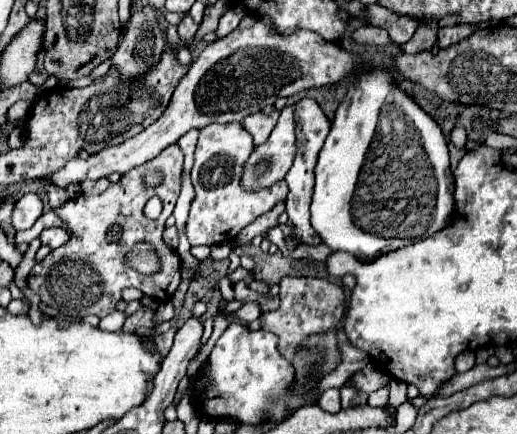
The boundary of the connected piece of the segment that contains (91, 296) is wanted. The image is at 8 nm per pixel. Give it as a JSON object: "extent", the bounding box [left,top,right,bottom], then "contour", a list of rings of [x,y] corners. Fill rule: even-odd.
{"extent":[27,144,183,318],"contour":[[[171,144],[151,162],[123,174],[123,178],[117,184],[111,184],[103,194],[99,196],[81,194],[73,200],[67,200],[63,206],[55,208],[59,218],[79,236],[71,236],[67,244],[51,250],[51,254],[45,260],[33,266],[27,278],[29,288],[41,296],[41,302],[61,310],[67,316],[95,314],[103,318],[115,310],[115,304],[121,300],[121,290],[129,286],[141,290],[143,294],[151,298],[167,300],[179,286],[181,260],[163,242],[161,234],[165,228],[165,220],[171,216],[175,202],[179,198],[181,170],[183,170],[183,152],[177,144]],[[155,168],[161,168],[161,172],[165,174],[165,180],[159,188],[145,188],[141,178],[145,172]],[[151,196],[157,196],[163,202],[163,212],[157,220],[149,220],[143,214],[143,208]],[[141,240],[151,242],[155,250],[159,252],[159,258],[163,264],[159,274],[143,276],[137,270],[123,266],[125,252],[131,250]]]}

